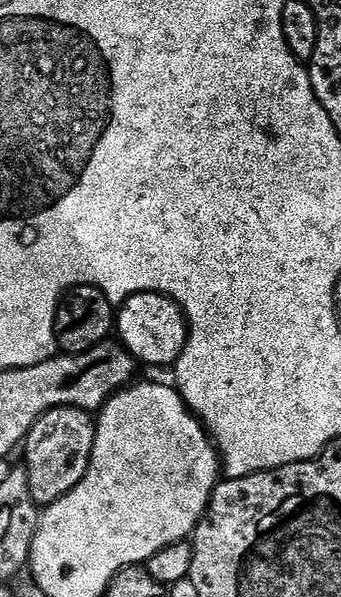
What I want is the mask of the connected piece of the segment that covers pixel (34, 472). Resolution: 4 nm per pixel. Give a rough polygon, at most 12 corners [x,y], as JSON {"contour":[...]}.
{"contour":[[51,408],[31,427],[25,467],[36,504],[85,478],[92,413]]}

